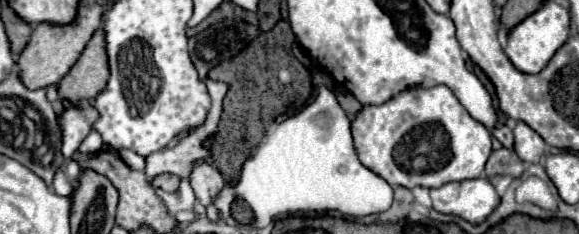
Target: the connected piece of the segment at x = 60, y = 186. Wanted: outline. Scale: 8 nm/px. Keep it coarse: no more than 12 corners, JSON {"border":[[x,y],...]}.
{"border":[[61,171],[55,175],[53,189],[61,197],[73,197],[73,185]]}

